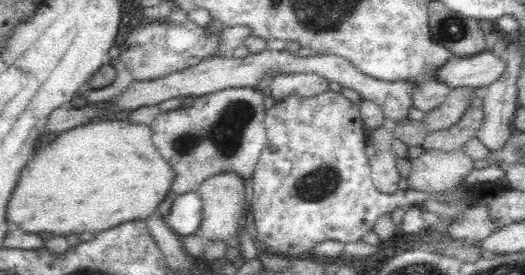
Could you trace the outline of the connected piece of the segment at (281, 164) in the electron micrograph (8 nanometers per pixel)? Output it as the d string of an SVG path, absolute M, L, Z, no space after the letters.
M326 91L318 96L303 98L302 96L290 96L290 98L282 99L282 102L275 104L266 112L265 128L267 133L266 146L262 149L260 160L252 177L252 206L248 215L252 216L256 229L258 230L258 242L270 247L276 254L281 254L289 258L307 255L307 253L320 242L339 241L342 243L359 242L366 233L368 233L376 221L386 214L392 212L398 207L407 207L408 205L420 205L426 201L447 202L447 194L445 192L422 192L414 189L398 189L395 193L386 194L376 189L373 179L371 178L371 167L368 158L366 158L365 148L367 147L368 134L363 125L363 118L357 105L350 102L348 98L344 98L342 94L335 91Z

